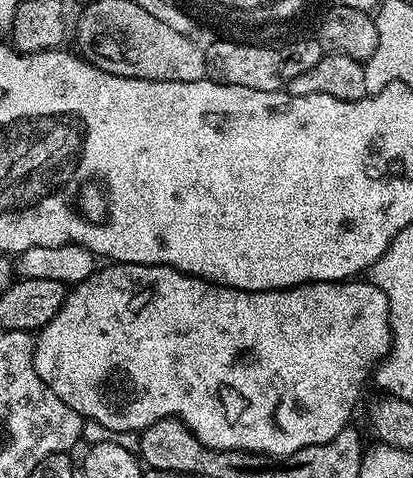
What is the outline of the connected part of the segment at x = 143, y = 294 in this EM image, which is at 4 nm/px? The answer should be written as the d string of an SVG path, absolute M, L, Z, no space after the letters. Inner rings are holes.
M132 263L103 265L95 270L85 281L76 283L70 288L67 301L62 306L57 317L53 317L53 321L49 321L49 325L45 325L43 330L38 332L35 339L35 368L37 369L37 377L41 377L41 381L45 381L45 385L49 389L53 389L53 393L57 393L57 397L61 397L61 401L65 401L69 405L69 409L73 409L78 415L82 415L84 420L91 422L92 419L95 422L94 426L96 428L104 427L110 433L138 433L162 419L178 419L180 423L184 423L194 433L197 441L201 441L206 447L211 447L214 451L248 451L264 457L290 457L297 455L300 451L305 450L306 447L319 447L321 444L327 443L333 437L337 437L337 433L341 433L343 427L348 426L352 422L351 414L354 413L355 406L358 405L359 398L363 395L363 386L366 385L367 379L369 383L373 372L392 350L391 314L389 313L387 298L372 282L359 282L363 281L308 283L306 287L288 288L286 291L238 291L228 286L217 287L205 279L196 279L194 275L184 275L183 272L175 271L171 267L146 267L145 265L133 265Z

